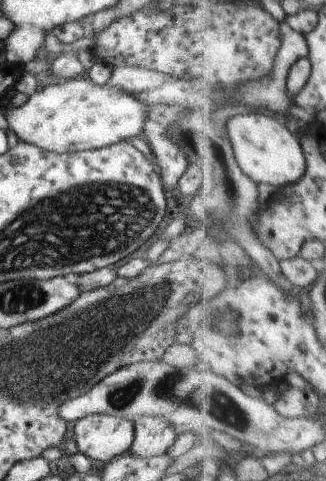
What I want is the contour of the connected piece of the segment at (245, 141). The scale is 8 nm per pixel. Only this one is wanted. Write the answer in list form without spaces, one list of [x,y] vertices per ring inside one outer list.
[[[238,114],[228,121],[236,158],[244,172],[258,184],[269,184],[282,189],[308,174],[308,154],[303,140],[296,136],[284,122],[268,114]]]

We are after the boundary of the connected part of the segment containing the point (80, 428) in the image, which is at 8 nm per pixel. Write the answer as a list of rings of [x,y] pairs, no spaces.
[[[94,415],[74,424],[74,439],[79,453],[92,461],[108,462],[132,446],[133,422],[111,415]]]

